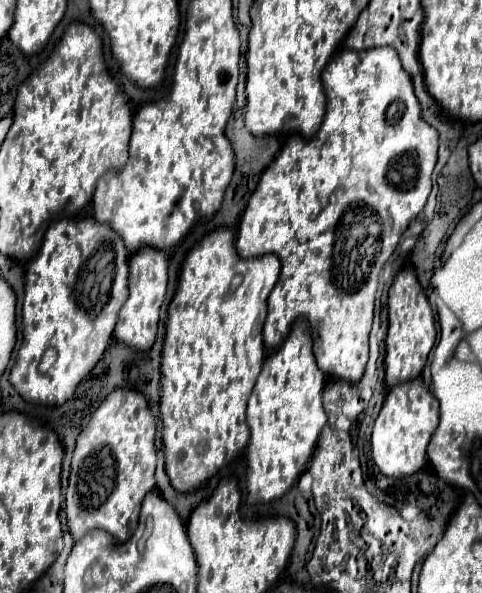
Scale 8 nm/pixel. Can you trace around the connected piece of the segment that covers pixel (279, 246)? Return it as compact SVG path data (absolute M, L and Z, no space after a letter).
M374 46L368 50L346 50L346 52L338 54L324 68L322 82L324 82L324 92L326 92L328 104L326 104L326 114L324 114L324 120L322 120L316 136L306 140L300 134L298 136L292 134L286 140L286 144L282 146L280 154L274 158L274 162L264 170L264 174L242 214L242 220L238 226L238 236L236 236L236 250L242 258L258 258L264 254L276 254L282 262L278 282L268 296L268 318L264 322L264 346L268 350L278 348L278 344L282 344L282 340L286 340L286 336L290 334L290 328L294 326L294 322L306 320L310 326L310 334L312 334L312 342L314 342L314 358L318 362L318 368L342 382L356 384L362 378L362 374L366 370L366 362L368 362L368 334L370 334L370 326L372 326L372 318L374 318L378 276L380 276L380 270L386 264L386 260L396 250L400 236L404 234L408 224L420 214L420 210L424 208L424 204L428 200L428 194L432 190L432 172L434 172L434 164L436 164L436 152L438 152L438 132L422 120L420 104L418 104L418 98L414 96L414 86L412 86L410 74L402 68L398 54L392 46Z

